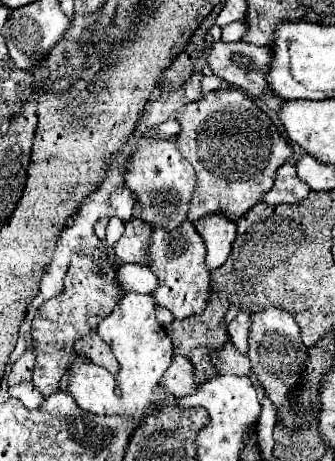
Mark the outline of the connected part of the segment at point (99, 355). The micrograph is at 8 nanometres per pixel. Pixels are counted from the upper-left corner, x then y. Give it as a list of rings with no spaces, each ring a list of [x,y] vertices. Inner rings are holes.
[[[92,331],[84,336],[84,338],[78,340],[74,345],[74,352],[90,356],[94,364],[100,364],[100,366],[108,368],[112,374],[118,372],[116,356],[112,354],[110,346],[98,336],[96,331]]]

